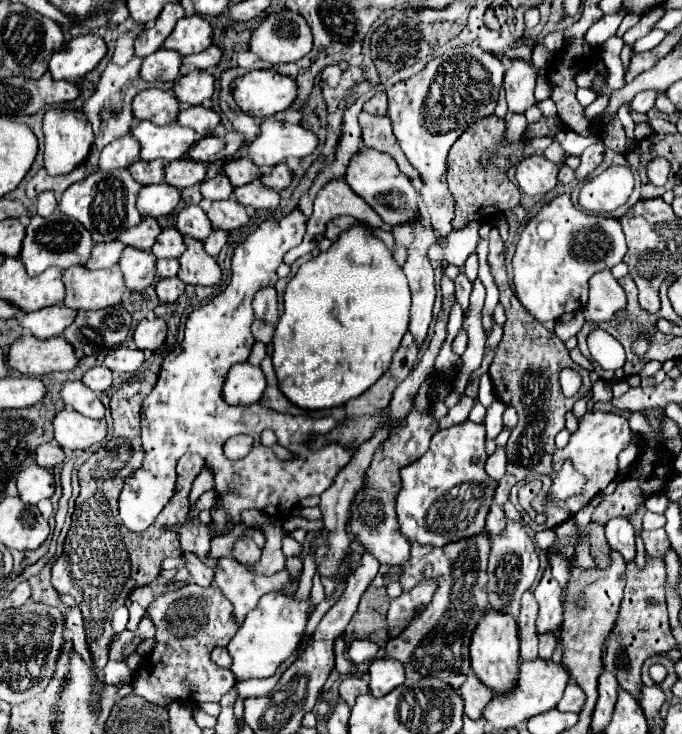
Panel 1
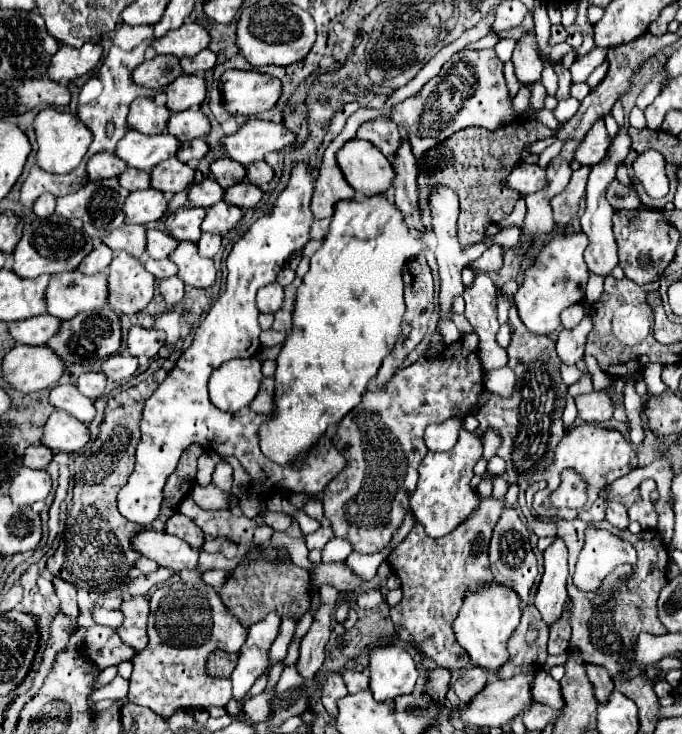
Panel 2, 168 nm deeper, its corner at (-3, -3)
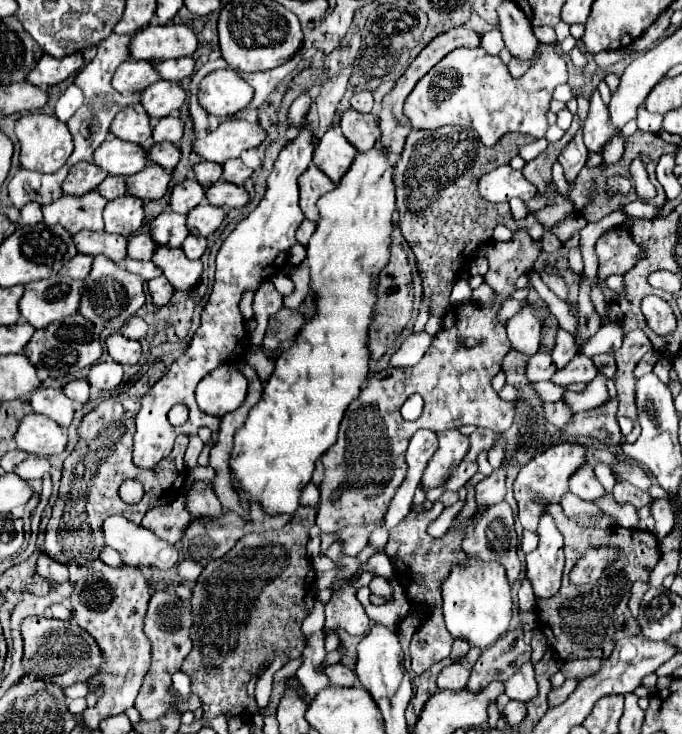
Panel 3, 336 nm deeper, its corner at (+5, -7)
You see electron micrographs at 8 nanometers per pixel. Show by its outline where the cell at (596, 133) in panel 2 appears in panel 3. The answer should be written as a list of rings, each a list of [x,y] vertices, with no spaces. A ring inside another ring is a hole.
[[[598,89],[590,95],[590,111],[584,123],[584,143],[590,151],[600,151],[604,143],[616,133],[616,127],[610,123],[608,107],[604,105]]]

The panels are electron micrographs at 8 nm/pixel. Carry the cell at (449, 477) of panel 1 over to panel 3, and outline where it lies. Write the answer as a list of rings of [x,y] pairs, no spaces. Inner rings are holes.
[[[460,431],[438,433],[438,449],[424,471],[422,487],[426,491],[434,487],[442,487],[450,477],[452,467],[458,467],[462,463],[464,455],[468,453],[468,447],[470,447],[470,441]]]

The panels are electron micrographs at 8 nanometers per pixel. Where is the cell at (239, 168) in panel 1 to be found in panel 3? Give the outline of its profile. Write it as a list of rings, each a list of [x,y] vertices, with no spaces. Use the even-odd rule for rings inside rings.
[[[202,161],[198,165],[192,167],[192,173],[194,173],[194,179],[202,185],[202,187],[210,187],[212,183],[220,181],[220,175],[222,175],[222,167],[212,163],[212,161]]]

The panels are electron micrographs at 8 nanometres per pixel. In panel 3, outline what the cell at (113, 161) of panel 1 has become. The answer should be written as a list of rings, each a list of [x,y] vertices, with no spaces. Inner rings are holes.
[[[80,161],[68,171],[68,175],[62,183],[64,195],[84,195],[84,193],[96,189],[98,183],[104,181],[104,177],[106,177],[106,171],[102,171],[94,163]]]

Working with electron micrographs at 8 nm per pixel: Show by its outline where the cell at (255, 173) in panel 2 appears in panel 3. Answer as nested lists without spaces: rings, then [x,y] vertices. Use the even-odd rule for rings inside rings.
[[[228,159],[226,165],[222,165],[222,179],[234,185],[242,185],[252,175],[252,169],[248,169],[240,159]]]

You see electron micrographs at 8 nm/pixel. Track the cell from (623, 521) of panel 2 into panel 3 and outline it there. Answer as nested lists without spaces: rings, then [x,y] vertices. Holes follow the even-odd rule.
[[[584,463],[584,467],[580,467],[580,471],[572,473],[570,491],[574,495],[578,495],[580,499],[584,499],[584,501],[592,501],[592,499],[604,497],[604,487],[596,479],[594,469],[592,469],[590,463]]]

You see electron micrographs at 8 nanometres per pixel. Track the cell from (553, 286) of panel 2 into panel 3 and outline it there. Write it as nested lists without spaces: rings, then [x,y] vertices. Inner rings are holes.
[[[526,305],[506,323],[508,341],[510,341],[514,351],[520,351],[528,357],[538,353],[540,333],[542,333],[542,327],[544,327],[542,321],[544,321],[546,315],[548,315],[546,309]]]

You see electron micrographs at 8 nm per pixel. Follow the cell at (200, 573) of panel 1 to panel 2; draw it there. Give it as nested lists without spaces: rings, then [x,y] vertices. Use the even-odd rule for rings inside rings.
[[[144,531],[132,537],[132,547],[148,559],[154,559],[162,567],[172,571],[194,571],[198,569],[198,551],[192,549],[182,539],[168,533]]]

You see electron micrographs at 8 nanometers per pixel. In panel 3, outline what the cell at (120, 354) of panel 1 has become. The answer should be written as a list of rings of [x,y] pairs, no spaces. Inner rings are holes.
[[[104,359],[98,361],[96,365],[90,367],[88,371],[88,383],[96,389],[116,389],[122,381],[122,367],[118,363],[114,363],[112,359]]]

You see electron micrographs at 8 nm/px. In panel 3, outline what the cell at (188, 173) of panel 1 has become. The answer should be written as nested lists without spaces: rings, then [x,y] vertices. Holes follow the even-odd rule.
[[[150,165],[150,167],[144,167],[142,171],[138,171],[136,175],[126,177],[126,187],[128,187],[130,195],[134,195],[142,201],[160,199],[166,195],[166,191],[170,187],[170,173],[158,165]]]

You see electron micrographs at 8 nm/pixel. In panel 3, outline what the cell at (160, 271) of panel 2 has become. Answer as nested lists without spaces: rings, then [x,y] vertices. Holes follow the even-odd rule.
[[[124,259],[124,269],[130,271],[130,273],[140,275],[144,281],[150,281],[150,279],[162,275],[160,267],[156,267],[152,261],[134,261],[134,259]]]

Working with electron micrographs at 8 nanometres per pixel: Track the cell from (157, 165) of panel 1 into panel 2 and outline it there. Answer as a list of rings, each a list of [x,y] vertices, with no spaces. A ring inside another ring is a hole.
[[[126,169],[118,179],[120,179],[120,185],[126,187],[128,191],[136,191],[136,189],[148,189],[148,187],[152,187],[152,185],[148,183],[150,173],[140,171],[140,169]]]

